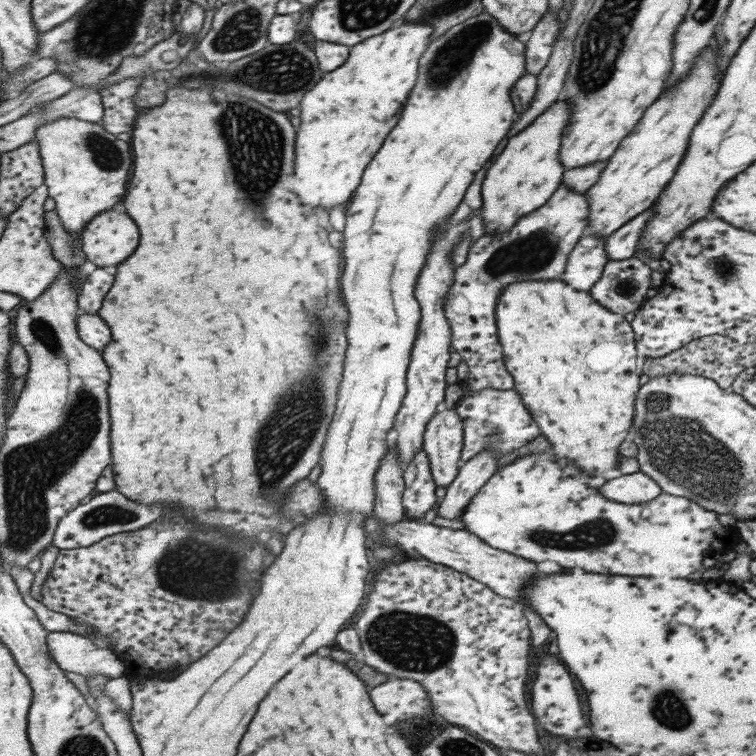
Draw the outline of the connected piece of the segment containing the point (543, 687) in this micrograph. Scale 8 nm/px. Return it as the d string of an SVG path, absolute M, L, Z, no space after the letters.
M547 656L547 658L541 658L541 660L543 662L540 661L539 666L537 666L537 676L531 690L531 708L539 720L539 724L551 734L564 736L565 738L567 736L569 738L591 736L593 730L587 726L587 720L583 716L579 692L575 688L575 682L573 682L571 674L567 672L567 668L555 656Z

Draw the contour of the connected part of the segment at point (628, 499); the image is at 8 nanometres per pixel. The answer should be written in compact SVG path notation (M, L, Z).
M641 471L635 474L614 475L605 486L601 486L601 494L605 498L623 504L648 503L661 493L662 490L653 482L652 477Z

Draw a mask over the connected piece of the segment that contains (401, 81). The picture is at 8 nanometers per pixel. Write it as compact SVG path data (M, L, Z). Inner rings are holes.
M401 20L394 28L385 32L385 36L373 36L363 40L365 44L357 44L357 48L350 50L351 58L343 64L343 68L329 72L311 92L305 94L301 102L301 118L303 124L297 134L297 194L301 202L311 208L337 208L346 205L356 194L364 178L366 168L373 156L381 150L385 138L397 126L403 106L417 84L419 60L423 58L431 34L435 26L427 22L407 22Z

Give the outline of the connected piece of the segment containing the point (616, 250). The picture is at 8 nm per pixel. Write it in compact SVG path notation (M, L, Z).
M653 208L641 212L641 215L625 224L623 228L613 232L606 240L606 251L609 252L609 260L625 260L636 254L641 241L641 229L651 219Z

